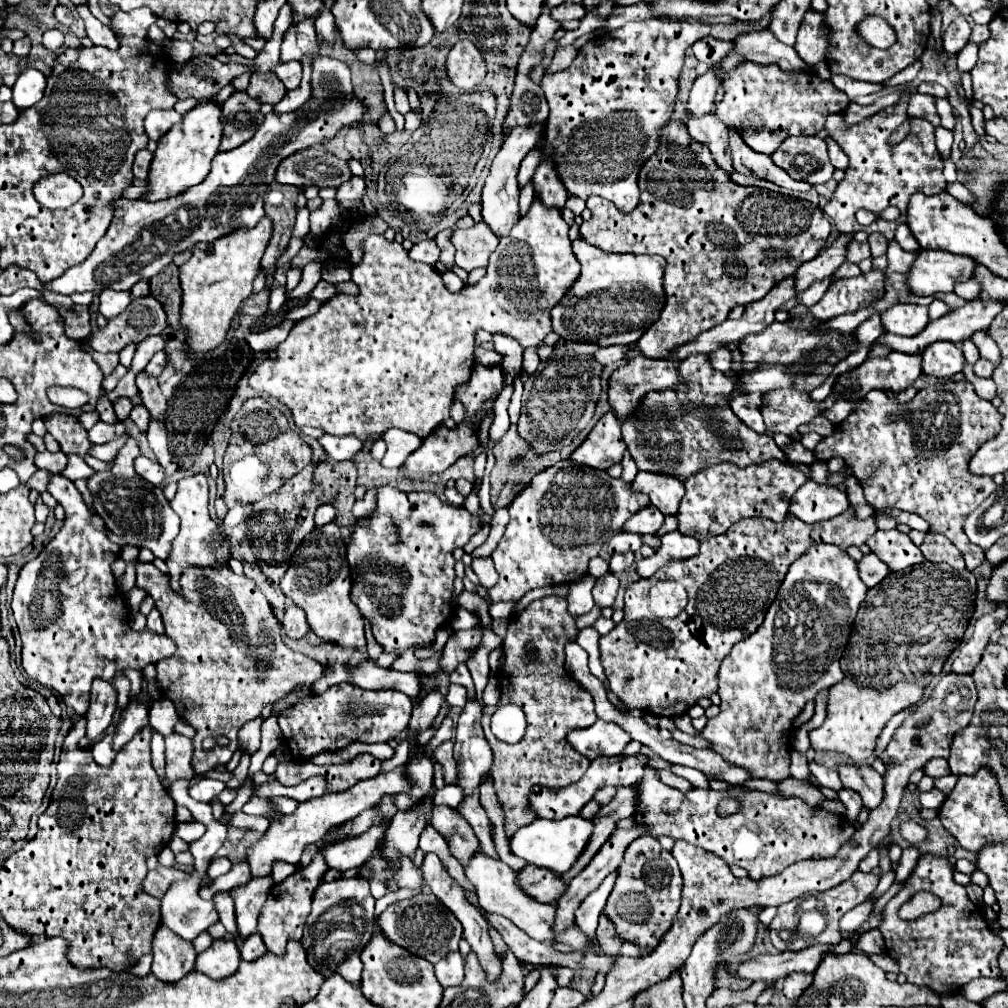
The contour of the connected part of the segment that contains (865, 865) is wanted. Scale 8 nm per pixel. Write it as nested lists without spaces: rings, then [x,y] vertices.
[[[877,848],[875,850],[871,850],[861,862],[859,862],[859,872],[871,872],[875,866],[879,866],[879,852],[877,852]]]

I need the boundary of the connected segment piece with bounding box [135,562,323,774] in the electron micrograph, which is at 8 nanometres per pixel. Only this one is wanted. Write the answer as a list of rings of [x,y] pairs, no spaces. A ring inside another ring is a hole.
[[[141,564],[137,566],[137,586],[143,588],[153,600],[157,610],[163,616],[165,632],[169,638],[177,642],[177,658],[169,658],[165,662],[157,664],[157,676],[159,676],[159,688],[165,696],[169,696],[175,702],[179,718],[189,722],[195,728],[193,738],[193,770],[195,774],[203,774],[207,770],[213,770],[217,764],[227,764],[231,756],[235,754],[235,740],[239,728],[257,716],[261,716],[261,710],[265,706],[275,704],[281,696],[285,696],[289,690],[293,690],[299,682],[311,686],[317,678],[321,678],[321,664],[307,658],[305,654],[293,652],[287,648],[279,636],[281,624],[277,622],[267,598],[261,594],[257,584],[249,580],[247,576],[229,574],[229,568],[211,568],[211,570],[187,570],[181,578],[183,594],[177,596],[171,586],[169,578],[161,574],[153,564]],[[207,738],[229,738],[229,746],[215,746],[213,750],[205,752],[201,748],[201,742]]]

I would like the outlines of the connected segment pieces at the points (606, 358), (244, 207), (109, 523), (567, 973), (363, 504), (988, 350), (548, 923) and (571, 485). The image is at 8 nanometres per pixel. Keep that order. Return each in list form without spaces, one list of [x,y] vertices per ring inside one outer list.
[[[625,344],[625,346],[607,346],[607,348],[599,348],[597,350],[597,360],[601,364],[613,364],[617,360],[623,360],[627,350],[631,350],[633,346],[631,344]]]
[[[311,98],[305,108],[295,112],[267,114],[263,126],[251,140],[229,152],[219,152],[213,158],[209,176],[201,184],[185,190],[185,194],[161,202],[127,198],[113,202],[113,222],[91,256],[69,268],[57,280],[45,284],[45,290],[59,294],[99,294],[105,288],[131,290],[139,280],[149,280],[159,274],[177,252],[193,248],[197,242],[213,242],[213,238],[221,238],[223,234],[229,234],[229,230],[237,230],[237,226],[253,226],[265,216],[263,196],[281,160],[335,138],[345,126],[361,124],[367,112],[367,106],[357,98],[345,98],[341,102]]]
[[[129,438],[123,448],[117,454],[115,464],[109,470],[103,472],[95,472],[91,478],[87,478],[87,488],[91,490],[93,496],[93,506],[97,510],[97,514],[105,520],[105,526],[121,536],[123,540],[127,540],[133,546],[141,546],[141,548],[149,548],[155,558],[167,560],[171,554],[171,542],[177,536],[179,530],[179,518],[173,512],[173,508],[169,506],[169,510],[165,514],[157,512],[157,504],[149,504],[149,500],[145,502],[145,498],[137,500],[137,490],[141,492],[141,480],[137,476],[137,472],[133,470],[133,460],[139,456],[139,446],[133,438]]]
[[[553,968],[551,972],[555,974],[559,986],[569,986],[571,980],[573,980],[573,976],[575,976],[575,970],[571,970],[571,968],[561,968],[561,970],[555,970],[555,968]]]
[[[371,488],[371,490],[363,496],[363,500],[357,500],[355,506],[353,506],[355,518],[365,518],[365,514],[373,512],[373,506],[377,506],[375,498],[377,498],[377,488]]]
[[[977,332],[977,334],[973,336],[973,342],[975,342],[975,346],[979,348],[981,356],[983,356],[985,360],[989,360],[989,362],[997,368],[997,364],[999,364],[999,360],[1001,360],[1001,352],[999,352],[999,346],[989,338],[989,334]]]
[[[475,854],[471,864],[467,866],[465,870],[469,882],[477,888],[477,896],[479,896],[479,904],[489,912],[489,914],[499,914],[499,916],[505,916],[507,920],[511,920],[517,928],[521,928],[527,936],[531,936],[533,940],[539,940],[539,942],[561,942],[561,944],[567,944],[571,946],[573,950],[587,950],[589,948],[589,938],[577,928],[577,924],[569,926],[567,930],[563,932],[553,932],[553,922],[555,922],[555,910],[557,906],[555,904],[541,904],[537,902],[535,898],[531,898],[529,894],[525,894],[519,886],[519,880],[517,880],[517,874],[505,866],[501,860],[493,860],[489,858],[487,854]]]
[[[571,460],[557,462],[555,466],[537,474],[531,484],[509,504],[509,524],[505,528],[503,538],[499,540],[493,562],[499,574],[497,586],[489,590],[493,602],[503,600],[519,600],[523,594],[537,586],[551,586],[551,584],[571,584],[589,572],[589,560],[599,556],[603,544],[611,540],[615,532],[623,528],[627,518],[637,510],[649,506],[649,498],[645,494],[635,492],[625,480],[611,478],[605,470],[597,470],[591,466],[581,466]]]

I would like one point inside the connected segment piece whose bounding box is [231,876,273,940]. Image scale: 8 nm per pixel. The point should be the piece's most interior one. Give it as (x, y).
(249, 898)

